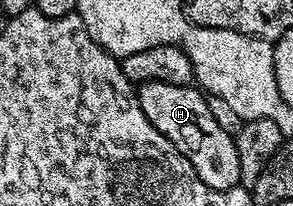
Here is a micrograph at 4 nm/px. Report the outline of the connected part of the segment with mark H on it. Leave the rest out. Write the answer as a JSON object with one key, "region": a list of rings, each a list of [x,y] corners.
{"region":[[[143,81],[136,86],[135,100],[143,115],[169,140],[170,145],[189,162],[193,174],[211,189],[236,189],[241,185],[241,168],[236,140],[215,123],[206,94],[189,85],[168,85]]]}

